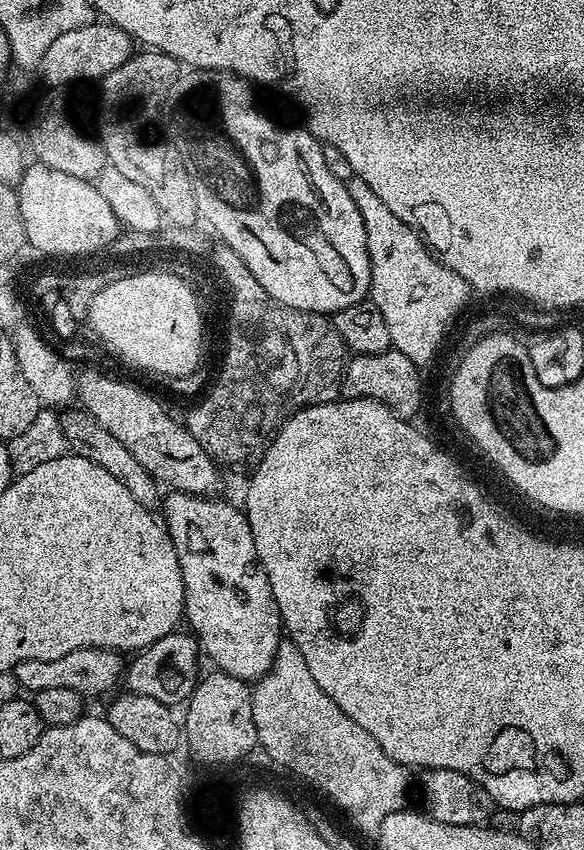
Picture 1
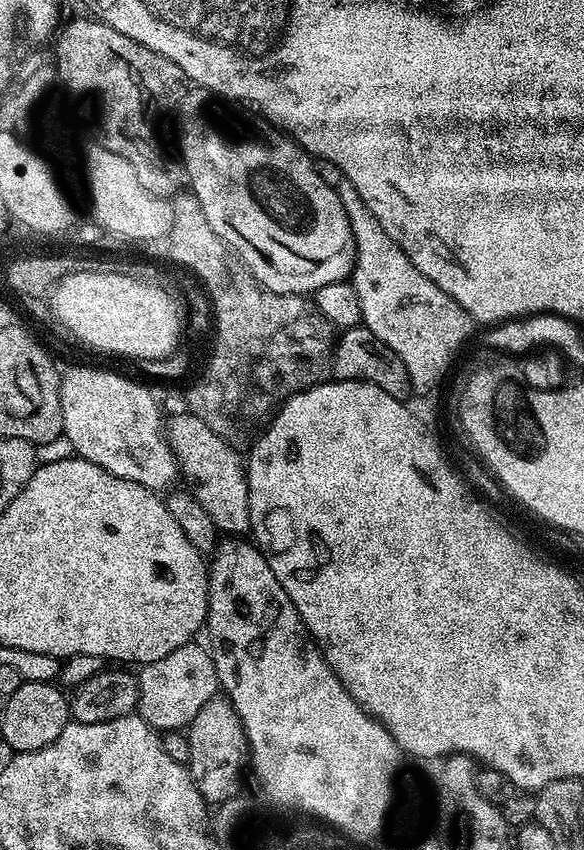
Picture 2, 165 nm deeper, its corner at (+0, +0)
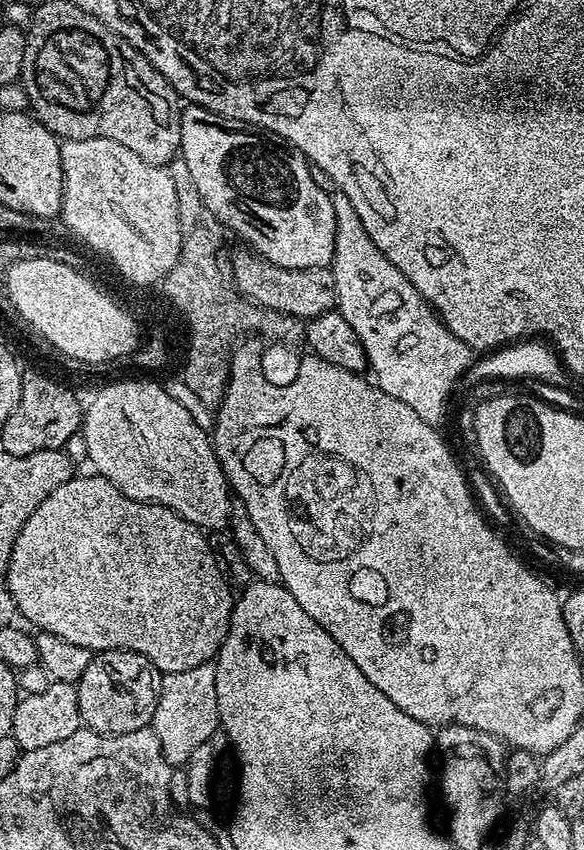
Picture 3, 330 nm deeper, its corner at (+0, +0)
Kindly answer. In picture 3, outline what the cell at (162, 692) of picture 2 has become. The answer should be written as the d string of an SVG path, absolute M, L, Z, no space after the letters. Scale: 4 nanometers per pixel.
M203 663L191 670L167 672L161 677L158 706L151 728L164 748L169 765L185 765L219 729L216 665Z

